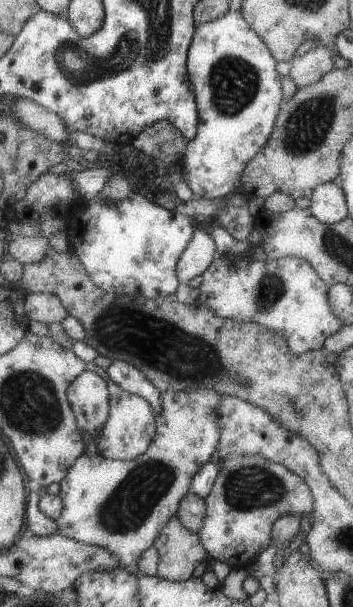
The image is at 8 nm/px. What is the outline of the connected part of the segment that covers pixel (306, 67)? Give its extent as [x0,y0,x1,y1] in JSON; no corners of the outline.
[291,46,337,88]

